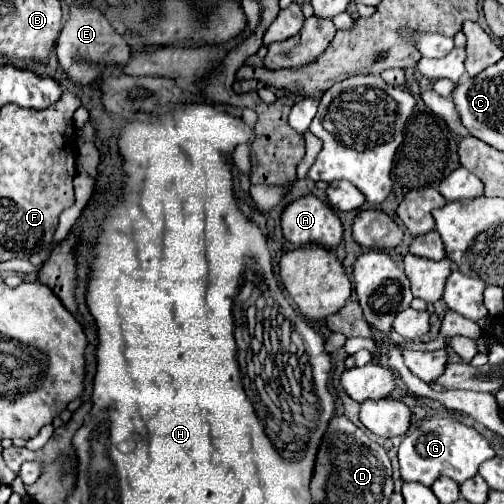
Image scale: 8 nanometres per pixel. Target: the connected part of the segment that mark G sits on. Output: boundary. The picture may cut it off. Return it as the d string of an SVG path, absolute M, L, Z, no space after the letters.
M448 416L444 418L430 418L424 420L416 430L404 436L400 448L398 448L398 460L400 460L400 474L404 482L420 482L424 486L430 486L436 478L448 476L462 484L464 480L476 476L478 466L494 458L496 452L488 444L488 440L478 434L474 428L468 428L462 422L456 422Z

